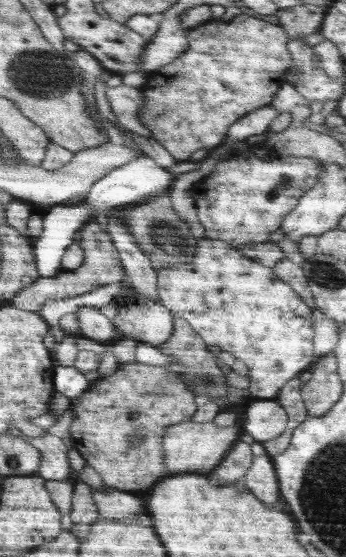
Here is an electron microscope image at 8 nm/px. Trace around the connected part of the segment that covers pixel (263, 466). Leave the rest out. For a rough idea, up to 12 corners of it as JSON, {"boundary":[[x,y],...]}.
{"boundary":[[255,458],[242,484],[266,504],[279,500],[272,458]]}

